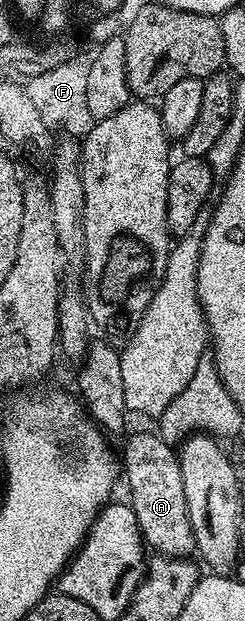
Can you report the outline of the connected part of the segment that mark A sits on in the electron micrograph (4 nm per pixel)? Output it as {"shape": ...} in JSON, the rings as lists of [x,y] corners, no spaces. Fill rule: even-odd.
{"shape":[[[155,431],[136,432],[126,442],[122,468],[124,480],[130,486],[130,505],[145,545],[161,555],[183,558],[191,555],[195,551],[193,530],[187,514],[180,459],[175,447]]]}

